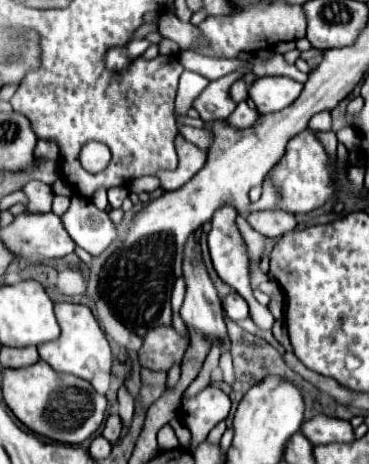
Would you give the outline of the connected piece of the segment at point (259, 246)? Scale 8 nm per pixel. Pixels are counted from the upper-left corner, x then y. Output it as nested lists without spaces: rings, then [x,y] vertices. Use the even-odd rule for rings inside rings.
[[[237,216],[237,227],[241,233],[245,243],[247,243],[248,253],[250,256],[250,264],[255,260],[260,259],[265,248],[266,237],[255,231],[246,219],[242,216]]]

